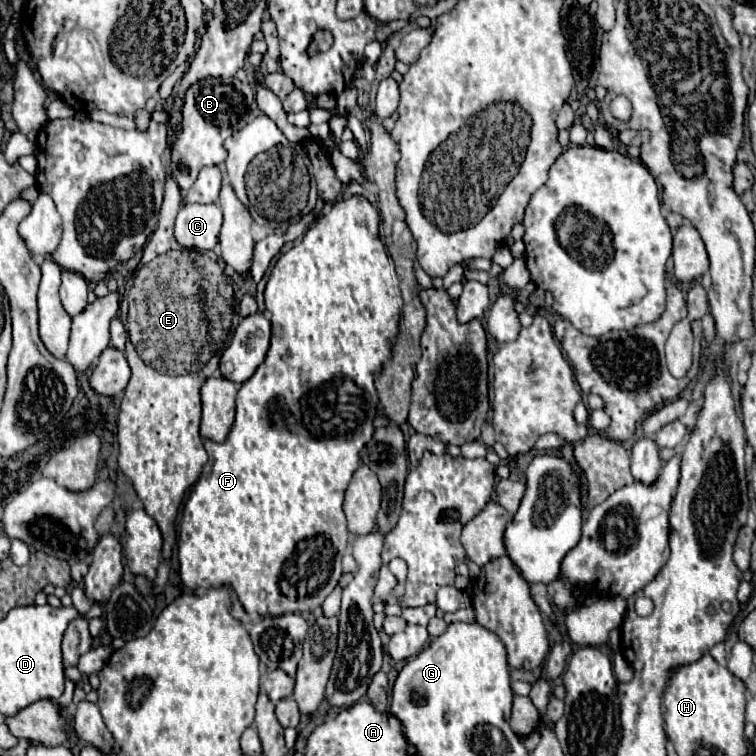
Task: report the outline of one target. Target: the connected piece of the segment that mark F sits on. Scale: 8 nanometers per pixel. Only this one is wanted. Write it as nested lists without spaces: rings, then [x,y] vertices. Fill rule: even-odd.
[[[352,196],[350,200],[340,200],[332,204],[328,212],[306,232],[300,244],[292,246],[290,252],[284,252],[268,278],[264,290],[264,303],[266,310],[272,314],[272,344],[268,350],[266,360],[256,368],[254,376],[246,380],[236,398],[236,422],[226,438],[226,442],[216,444],[212,440],[204,440],[204,448],[208,452],[208,462],[202,468],[202,474],[198,482],[194,484],[190,498],[184,506],[182,526],[180,526],[180,542],[178,542],[178,560],[180,560],[180,578],[190,588],[222,588],[230,586],[240,604],[248,614],[260,614],[260,616],[276,616],[282,612],[304,612],[318,608],[326,596],[334,590],[342,576],[340,560],[348,542],[348,530],[346,530],[346,516],[342,510],[344,504],[344,492],[352,480],[352,474],[358,468],[360,462],[360,448],[372,438],[374,432],[374,416],[378,406],[378,394],[374,388],[376,374],[382,366],[382,362],[388,362],[392,356],[392,348],[396,342],[398,332],[398,320],[400,320],[400,288],[398,278],[394,272],[392,258],[386,254],[386,246],[380,240],[378,234],[380,216],[376,208],[364,198],[364,196]]]

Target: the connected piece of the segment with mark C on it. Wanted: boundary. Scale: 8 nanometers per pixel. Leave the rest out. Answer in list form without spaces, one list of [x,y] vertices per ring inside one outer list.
[[[186,204],[174,226],[174,238],[180,246],[196,250],[212,250],[218,242],[218,232],[222,226],[222,210],[214,204]]]

